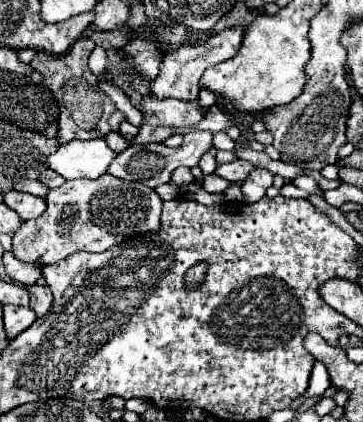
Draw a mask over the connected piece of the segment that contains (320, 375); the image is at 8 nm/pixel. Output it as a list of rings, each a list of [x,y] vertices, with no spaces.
[[[316,362],[314,368],[312,368],[310,386],[308,386],[308,390],[306,390],[306,396],[316,396],[316,398],[320,398],[322,392],[324,392],[328,386],[330,386],[330,374],[326,372],[326,366],[322,366],[322,364]]]

